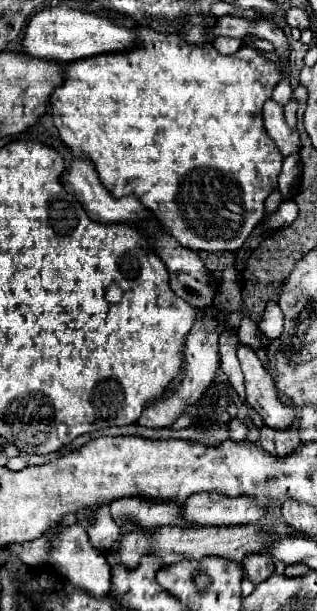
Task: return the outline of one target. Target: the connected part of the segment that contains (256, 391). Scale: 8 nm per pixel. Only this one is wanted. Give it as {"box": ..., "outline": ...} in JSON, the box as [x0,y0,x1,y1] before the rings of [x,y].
{"box":[237,342,295,428],"outline":[[[237,342],[237,358],[243,368],[245,398],[251,404],[251,408],[263,418],[263,422],[269,428],[287,428],[293,422],[295,412],[293,408],[287,408],[279,402],[273,378],[263,368],[255,350],[247,344]]]}

